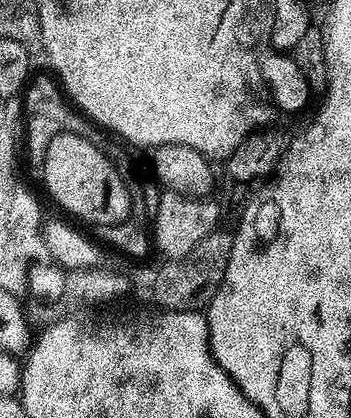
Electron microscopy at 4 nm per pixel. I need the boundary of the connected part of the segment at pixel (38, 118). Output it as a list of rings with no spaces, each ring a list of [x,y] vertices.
[[[35,75],[25,87],[22,96],[22,101],[24,100],[24,118],[26,120],[28,162],[36,180],[42,180],[44,178],[47,147],[62,132],[78,133],[80,137],[91,140],[92,143],[107,155],[112,152],[112,138],[105,131],[102,131],[93,121],[84,116],[83,113],[80,113],[67,100],[61,85],[51,75],[48,76],[36,77]]]

